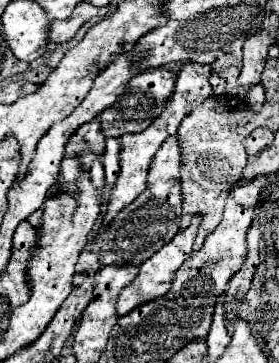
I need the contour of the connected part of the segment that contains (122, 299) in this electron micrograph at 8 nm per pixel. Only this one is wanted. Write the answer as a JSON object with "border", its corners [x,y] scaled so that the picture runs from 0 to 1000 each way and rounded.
{"border":[[[699,598],[699,603],[706,603],[706,614],[685,614],[670,631],[642,636],[642,642],[620,653],[613,669],[584,675],[548,708],[534,708],[527,719],[513,719],[513,725],[498,730],[491,763],[484,763],[484,769],[427,807],[427,818],[419,818],[419,862],[427,862],[427,868],[448,868],[455,857],[470,857],[470,851],[484,851],[484,846],[498,846],[498,840],[513,840],[513,835],[527,835],[527,829],[548,829],[556,818],[577,818],[577,813],[613,791],[613,774],[620,774],[627,747],[634,747],[642,730],[685,702],[692,658],[699,658],[699,647],[706,647],[706,620],[713,620],[713,598]]]}

